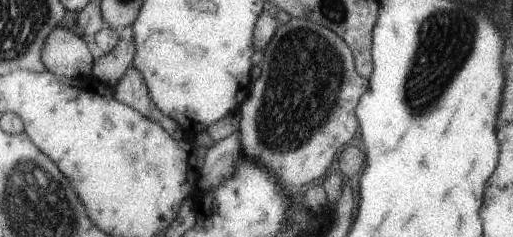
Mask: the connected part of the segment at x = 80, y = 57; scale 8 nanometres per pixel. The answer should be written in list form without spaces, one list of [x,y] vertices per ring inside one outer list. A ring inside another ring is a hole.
[[[56,27],[44,40],[41,62],[46,70],[57,76],[71,80],[91,78],[91,67],[97,53],[90,49],[90,45],[72,30]]]

